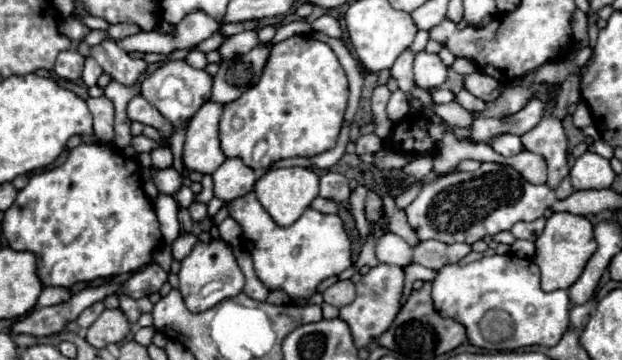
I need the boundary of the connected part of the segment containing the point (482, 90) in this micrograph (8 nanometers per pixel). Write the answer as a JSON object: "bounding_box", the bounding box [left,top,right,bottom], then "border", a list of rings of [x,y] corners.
{"bounding_box":[466,71,504,101],"border":[[[476,71],[466,77],[466,89],[482,101],[494,101],[502,93],[504,85],[500,81],[496,81],[494,77],[490,77],[482,71]]]}

